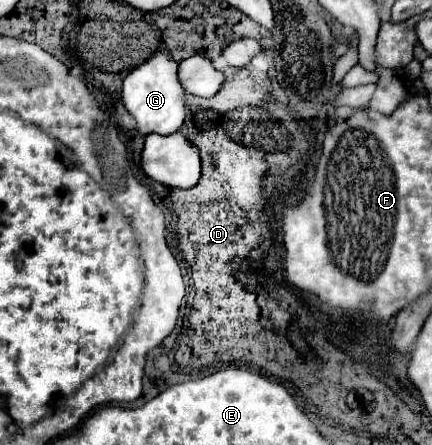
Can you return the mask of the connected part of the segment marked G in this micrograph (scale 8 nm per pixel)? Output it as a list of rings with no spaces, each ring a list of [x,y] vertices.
[[[155,54],[151,60],[137,66],[123,80],[121,100],[127,112],[135,118],[135,130],[141,136],[147,136],[153,132],[157,134],[177,132],[185,120],[183,86],[177,80],[177,62],[173,62],[167,54]]]

